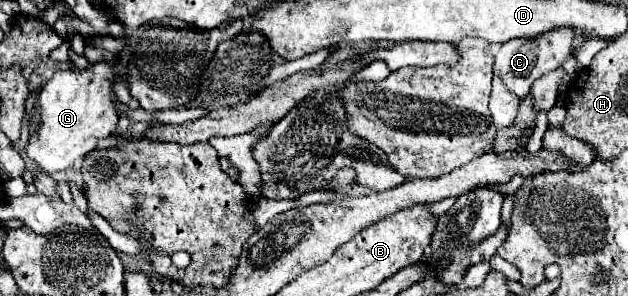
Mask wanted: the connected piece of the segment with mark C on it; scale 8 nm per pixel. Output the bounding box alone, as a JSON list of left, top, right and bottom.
[494,29,583,99]

